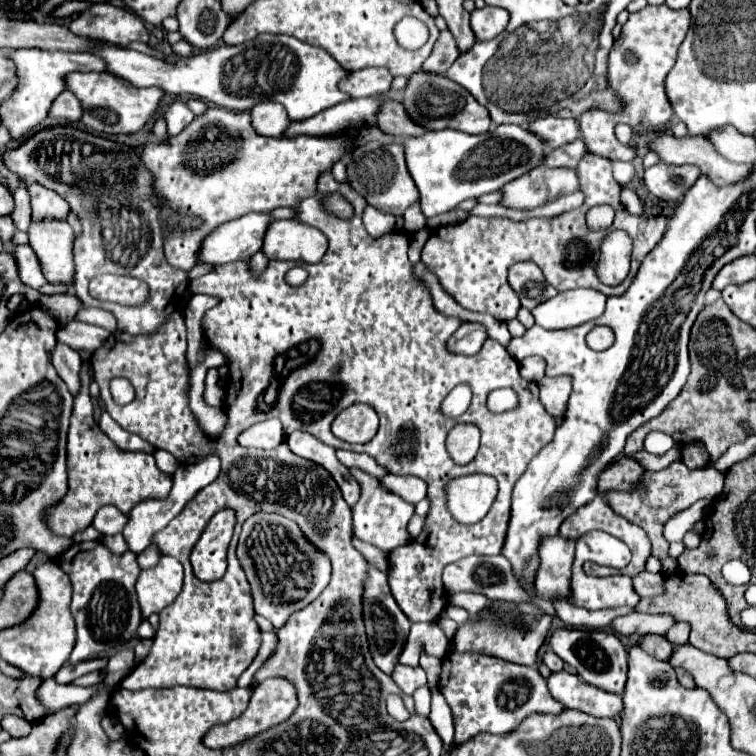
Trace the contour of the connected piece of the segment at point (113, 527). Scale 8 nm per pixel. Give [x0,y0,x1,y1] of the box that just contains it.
[93,506,129,536]

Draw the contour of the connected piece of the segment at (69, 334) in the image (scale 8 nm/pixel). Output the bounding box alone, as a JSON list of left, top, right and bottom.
[57,322,109,352]

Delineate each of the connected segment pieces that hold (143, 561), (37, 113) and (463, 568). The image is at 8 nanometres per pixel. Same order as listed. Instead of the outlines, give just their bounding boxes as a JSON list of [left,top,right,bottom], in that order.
[[139,544,161,568],[1,48,105,142],[443,556,529,602]]

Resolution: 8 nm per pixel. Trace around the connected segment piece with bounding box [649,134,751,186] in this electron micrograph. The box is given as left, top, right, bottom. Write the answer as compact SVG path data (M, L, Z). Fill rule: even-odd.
M659 134L657 138L653 138L649 142L649 150L655 152L661 158L661 162L665 162L665 164L695 164L695 166L699 166L701 174L707 174L717 186L727 186L727 184L739 182L751 170L747 164L733 164L733 162L725 160L721 154L715 152L715 148L711 146L711 142L707 138L701 138L701 136L675 138L673 134Z

